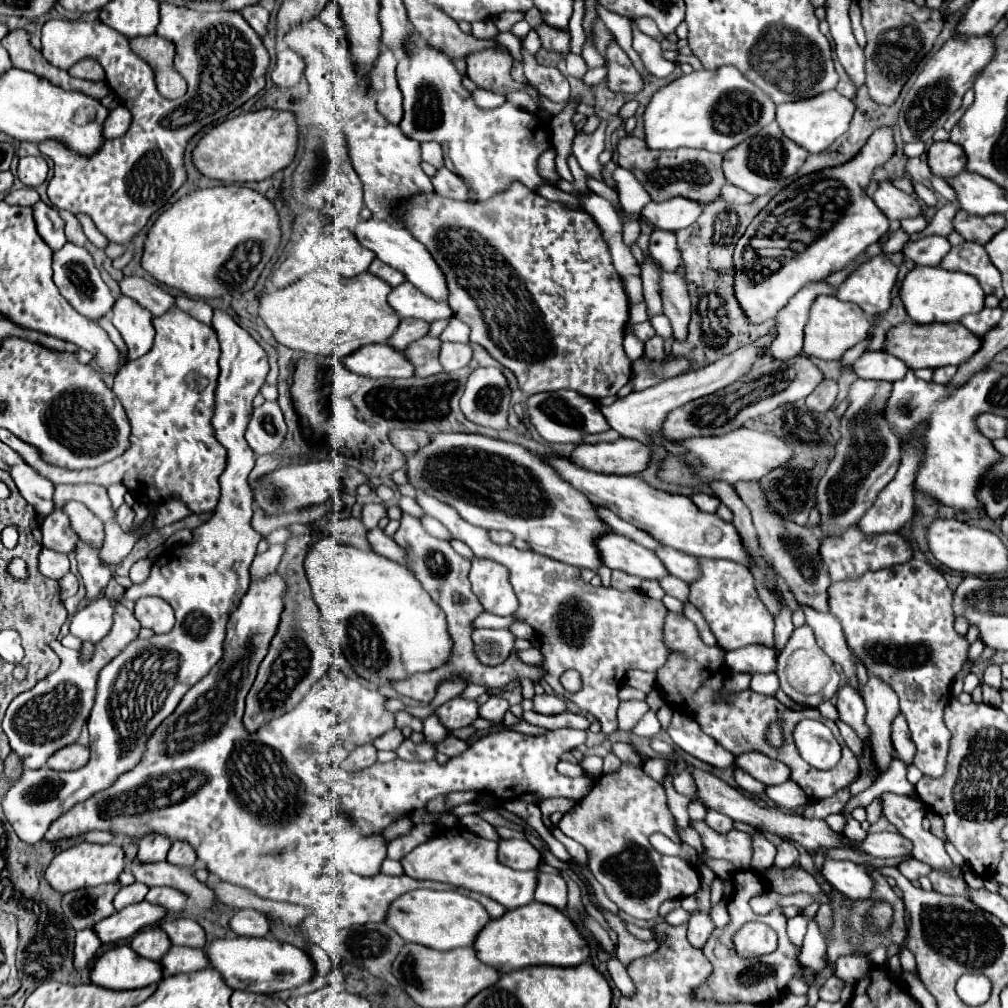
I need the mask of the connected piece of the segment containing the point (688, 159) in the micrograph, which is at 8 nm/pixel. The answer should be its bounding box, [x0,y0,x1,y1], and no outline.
[618,135,726,203]

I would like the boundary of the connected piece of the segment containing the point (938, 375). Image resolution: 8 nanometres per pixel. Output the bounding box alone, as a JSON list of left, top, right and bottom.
[932,365,956,383]

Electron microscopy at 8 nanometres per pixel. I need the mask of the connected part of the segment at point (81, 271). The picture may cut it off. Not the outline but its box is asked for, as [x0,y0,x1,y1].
[52,243,114,321]

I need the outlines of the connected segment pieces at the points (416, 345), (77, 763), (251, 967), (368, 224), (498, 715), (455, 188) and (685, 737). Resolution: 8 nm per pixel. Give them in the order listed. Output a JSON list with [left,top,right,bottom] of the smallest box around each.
[[404,337,442,377],[48,745,90,771],[204,937,314,993],[354,219,448,301],[480,697,508,721],[432,167,468,201],[668,711,736,769]]

